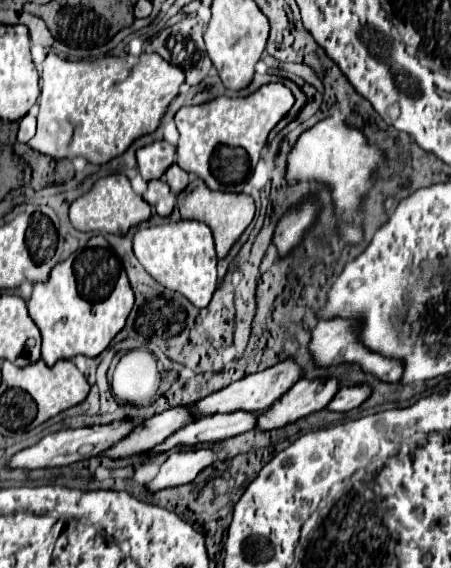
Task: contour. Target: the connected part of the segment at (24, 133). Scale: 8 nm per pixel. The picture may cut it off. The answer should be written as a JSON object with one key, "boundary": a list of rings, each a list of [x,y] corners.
{"boundary":[[[36,104],[26,113],[26,117],[20,119],[17,133],[17,141],[20,141],[20,143],[27,144],[34,137],[38,111],[39,106]]]}

